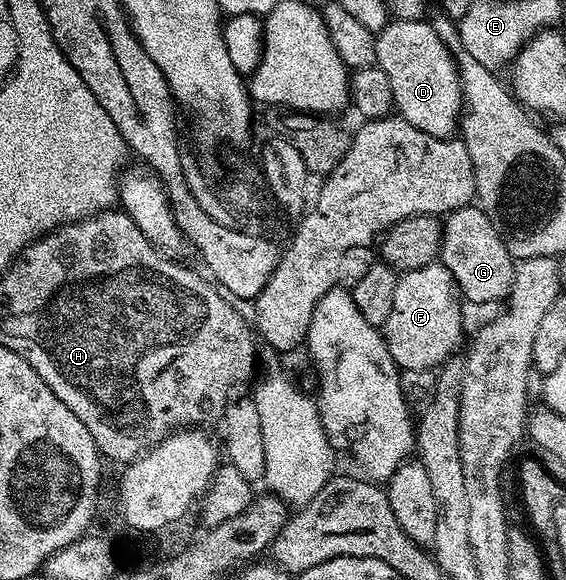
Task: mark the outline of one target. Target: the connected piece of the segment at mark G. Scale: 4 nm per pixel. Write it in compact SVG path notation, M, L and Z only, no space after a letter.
M480 206L460 207L444 216L439 263L450 271L461 295L468 302L470 299L473 303L500 304L508 300L515 260L509 254L507 245L503 245L495 225Z

